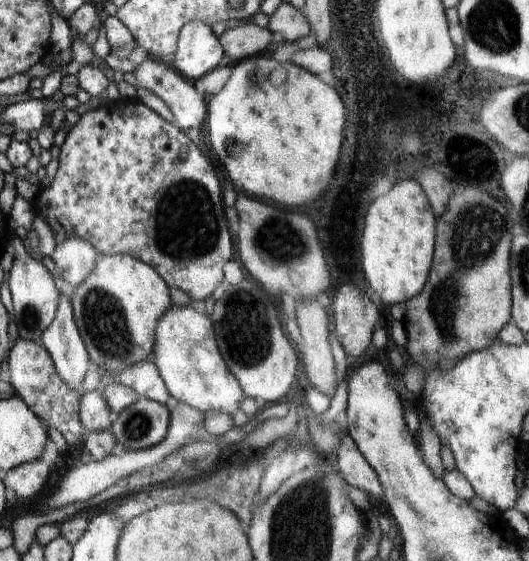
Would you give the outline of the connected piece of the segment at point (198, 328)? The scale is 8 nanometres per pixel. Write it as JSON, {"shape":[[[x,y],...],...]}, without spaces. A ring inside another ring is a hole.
{"shape":[[[197,302],[187,307],[173,304],[158,321],[155,337],[154,364],[175,403],[187,404],[201,413],[217,410],[233,416],[246,396],[222,358],[210,313]]]}

